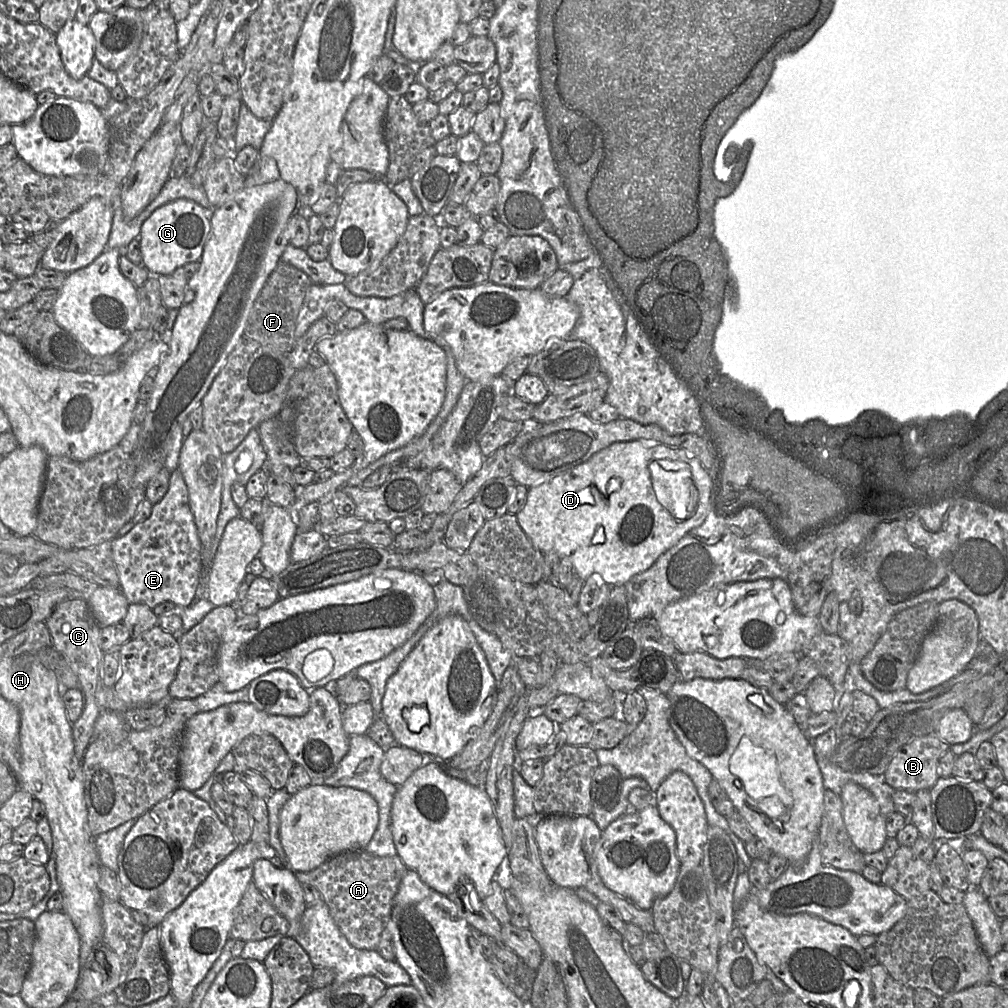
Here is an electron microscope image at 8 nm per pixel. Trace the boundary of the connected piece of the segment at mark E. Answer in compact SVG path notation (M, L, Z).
M179 469L171 472L168 491L159 502L153 504L150 517L136 524L125 535L113 538L111 549L119 576L119 588L129 604L143 604L153 609L162 602L171 601L182 609L193 602L201 579L202 546L189 505L187 486Z

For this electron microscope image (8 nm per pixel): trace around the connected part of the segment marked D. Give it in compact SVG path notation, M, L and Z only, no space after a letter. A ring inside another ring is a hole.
M657 441L615 442L584 463L529 488L526 504L515 516L537 550L568 558L576 576L582 580L598 574L610 587L625 586L634 575L649 569L685 534L704 522L713 509L709 499L710 478L699 460L684 450Z

